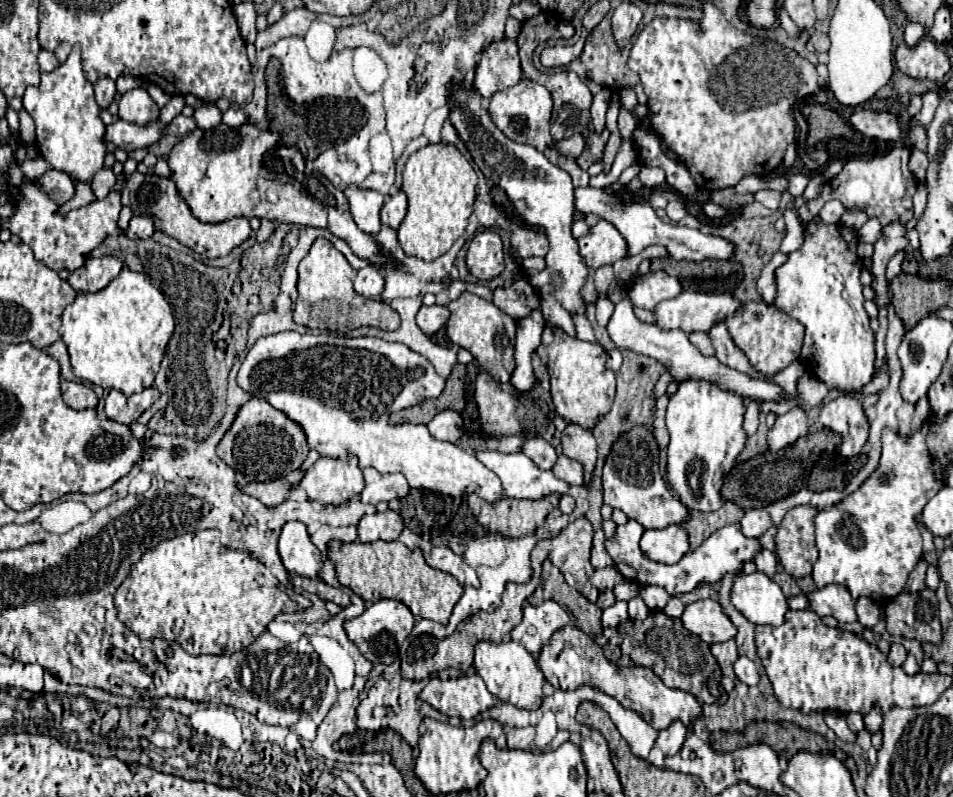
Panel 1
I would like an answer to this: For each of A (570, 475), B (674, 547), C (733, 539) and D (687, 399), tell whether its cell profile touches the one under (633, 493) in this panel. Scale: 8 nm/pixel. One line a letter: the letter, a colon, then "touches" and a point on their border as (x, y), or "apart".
A: apart
B: touches (665, 527)
C: touches (638, 522)
D: touches (676, 496)

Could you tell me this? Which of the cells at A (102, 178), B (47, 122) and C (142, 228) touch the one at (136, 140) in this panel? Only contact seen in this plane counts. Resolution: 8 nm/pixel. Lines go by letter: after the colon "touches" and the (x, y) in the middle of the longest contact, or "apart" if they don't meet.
A: apart
B: touches (103, 135)
C: apart

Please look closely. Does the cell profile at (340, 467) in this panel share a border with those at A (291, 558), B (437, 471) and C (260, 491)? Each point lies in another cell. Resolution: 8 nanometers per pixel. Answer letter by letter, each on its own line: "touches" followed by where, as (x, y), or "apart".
A: apart
B: touches (344, 458)
C: touches (302, 478)

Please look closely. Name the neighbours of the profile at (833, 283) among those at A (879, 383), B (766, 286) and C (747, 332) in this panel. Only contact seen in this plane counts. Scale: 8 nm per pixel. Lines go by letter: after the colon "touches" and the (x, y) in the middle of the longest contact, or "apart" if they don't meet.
A: touches (864, 386)
B: touches (775, 279)
C: touches (799, 322)

